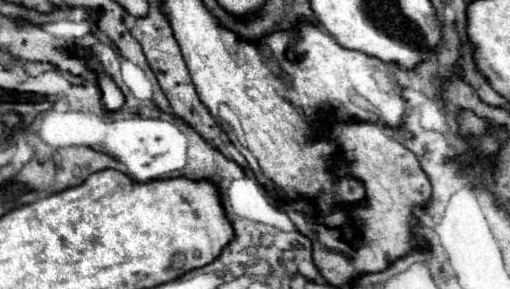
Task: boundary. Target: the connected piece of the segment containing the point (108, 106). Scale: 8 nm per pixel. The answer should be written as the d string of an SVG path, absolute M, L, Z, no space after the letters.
M90 60L92 62L92 66L98 70L98 74L100 74L100 88L102 88L102 104L104 104L104 110L120 110L122 108L122 104L124 104L124 94L120 92L120 88L112 82L112 78L110 76L106 76L102 70L100 70L100 66L94 62L94 60Z

